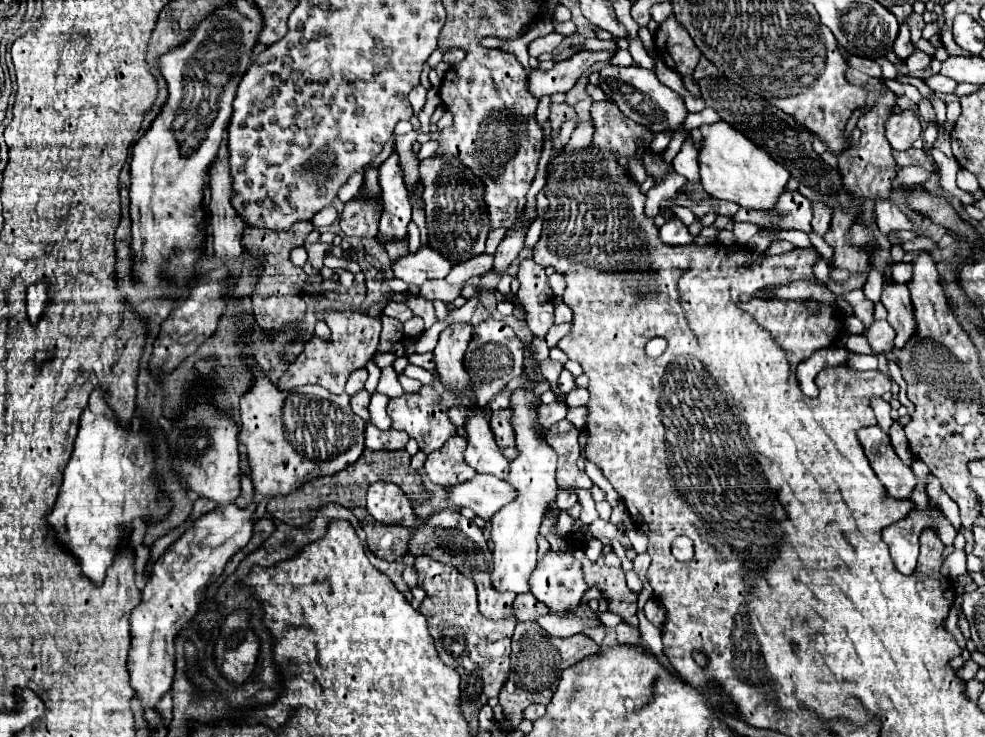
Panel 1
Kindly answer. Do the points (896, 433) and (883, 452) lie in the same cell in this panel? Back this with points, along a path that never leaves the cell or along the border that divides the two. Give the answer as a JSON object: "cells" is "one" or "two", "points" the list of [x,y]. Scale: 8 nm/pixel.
{"cells":"two","points":[[888,433],[892,446],[896,451],[896,454],[898,454],[898,456],[903,461],[905,461],[905,463],[907,463],[908,466],[911,466]]}

